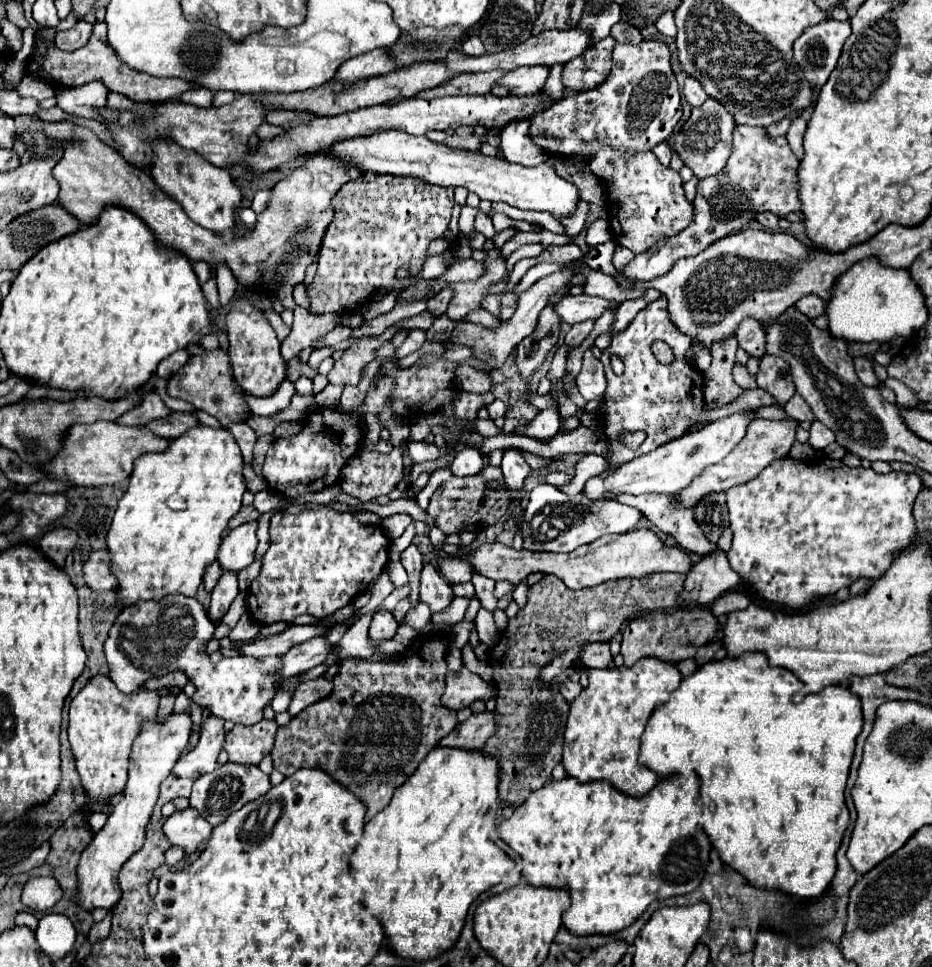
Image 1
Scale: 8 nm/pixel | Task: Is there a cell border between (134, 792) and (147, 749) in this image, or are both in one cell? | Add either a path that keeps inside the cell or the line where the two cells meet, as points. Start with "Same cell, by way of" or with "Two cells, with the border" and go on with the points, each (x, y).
Same cell, by way of (135, 792)

